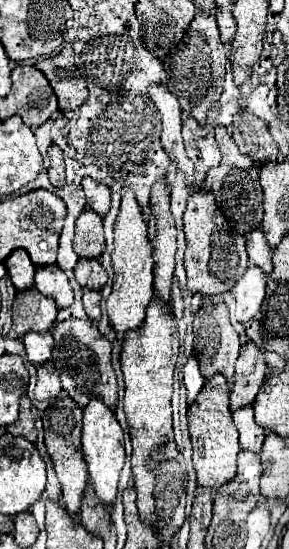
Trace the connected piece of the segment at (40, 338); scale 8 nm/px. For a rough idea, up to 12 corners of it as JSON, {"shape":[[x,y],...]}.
{"shape":[[27,334],[27,360],[35,366],[51,358],[53,336]]}

